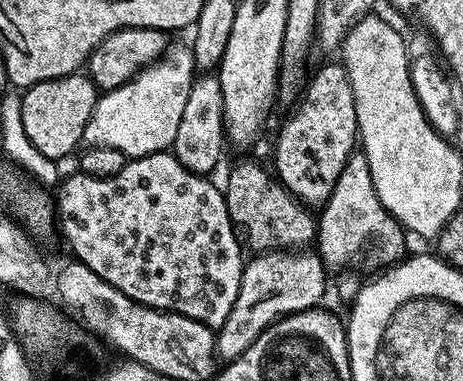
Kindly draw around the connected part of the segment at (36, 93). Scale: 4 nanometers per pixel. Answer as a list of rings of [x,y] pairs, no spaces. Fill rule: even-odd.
[[[86,73],[56,77],[25,88],[21,92],[22,104],[18,107],[25,142],[40,149],[40,153],[52,161],[59,161],[65,155],[73,156],[74,146],[82,143],[82,134],[88,125],[88,117],[92,117],[92,109],[98,103],[99,94],[98,86]]]

